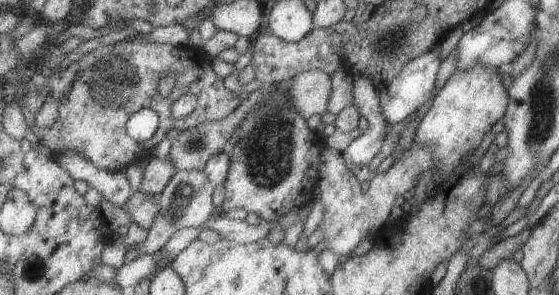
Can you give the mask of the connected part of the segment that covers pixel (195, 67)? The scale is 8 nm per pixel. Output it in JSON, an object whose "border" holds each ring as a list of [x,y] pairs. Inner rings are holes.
{"border":[[[136,33],[132,38],[125,38],[115,44],[99,46],[99,49],[91,50],[86,56],[81,56],[67,68],[61,71],[53,71],[49,77],[42,76],[38,69],[32,69],[24,78],[23,92],[18,94],[21,98],[22,114],[26,126],[39,140],[39,145],[49,148],[51,154],[61,153],[62,150],[76,151],[81,157],[89,160],[96,168],[121,171],[130,165],[143,160],[145,152],[151,151],[170,130],[183,131],[198,126],[206,121],[219,121],[226,118],[239,104],[242,99],[235,93],[224,88],[222,80],[211,70],[211,58],[202,50],[193,46],[170,46],[163,42],[146,42]],[[166,75],[175,78],[174,88],[167,97],[161,97],[157,93],[157,82]],[[182,94],[192,94],[197,99],[195,110],[191,114],[174,120],[171,118],[171,105]],[[47,97],[53,98],[57,104],[57,117],[52,126],[37,127],[34,122],[35,114],[45,103]],[[140,109],[153,110],[158,117],[158,128],[155,134],[144,142],[134,142],[125,133],[125,122],[131,114]]]}

